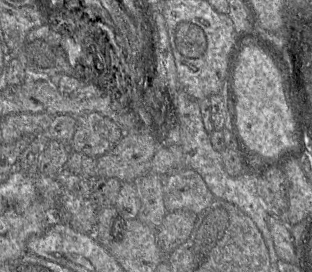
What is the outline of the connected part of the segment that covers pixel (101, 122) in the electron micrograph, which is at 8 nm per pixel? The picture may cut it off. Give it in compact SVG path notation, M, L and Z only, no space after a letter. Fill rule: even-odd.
M97 112L76 118L76 130L69 144L72 152L98 158L110 151L124 135L115 122Z

